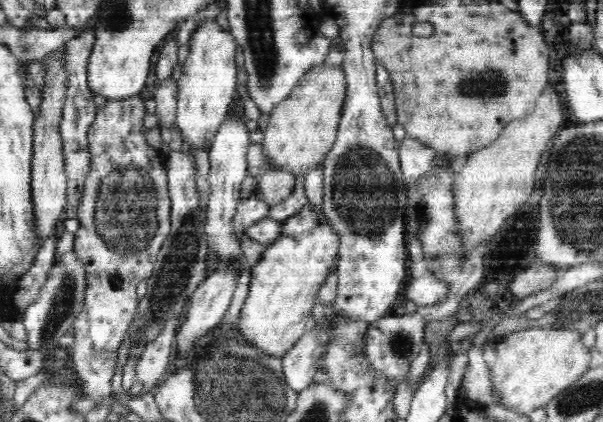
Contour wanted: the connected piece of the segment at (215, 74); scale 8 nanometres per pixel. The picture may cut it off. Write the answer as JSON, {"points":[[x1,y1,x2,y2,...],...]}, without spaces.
{"points":[[216,19,203,21,189,39,190,53,181,68,177,84,178,130,184,136,183,142,202,148,210,146,220,124,223,124,233,104,236,80,237,44,231,32,226,31]]}

